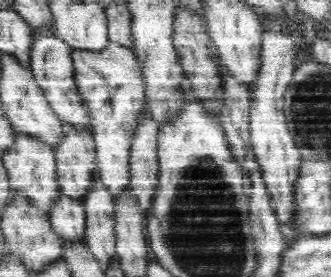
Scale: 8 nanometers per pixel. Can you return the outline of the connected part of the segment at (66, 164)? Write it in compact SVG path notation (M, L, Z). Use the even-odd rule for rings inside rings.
M71 130L66 136L66 142L58 146L54 153L58 161L58 181L60 181L61 193L84 204L93 190L92 186L100 181L98 161L96 161L96 141L93 135L82 130Z

